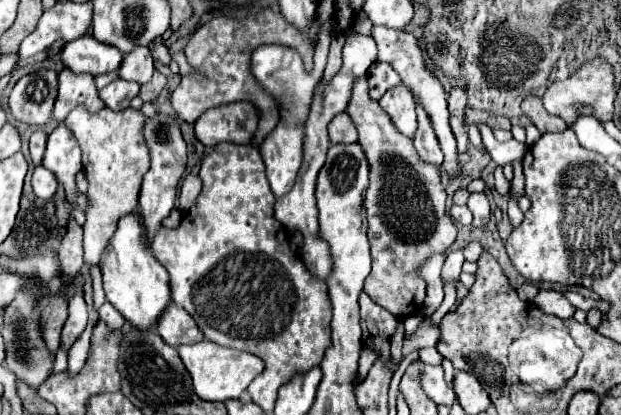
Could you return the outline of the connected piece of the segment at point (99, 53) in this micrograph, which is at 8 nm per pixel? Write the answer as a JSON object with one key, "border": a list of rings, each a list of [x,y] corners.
{"border":[[[83,35],[75,41],[65,43],[61,59],[65,67],[69,67],[75,73],[101,75],[117,69],[123,59],[123,53],[117,47],[99,43],[93,35]]]}

